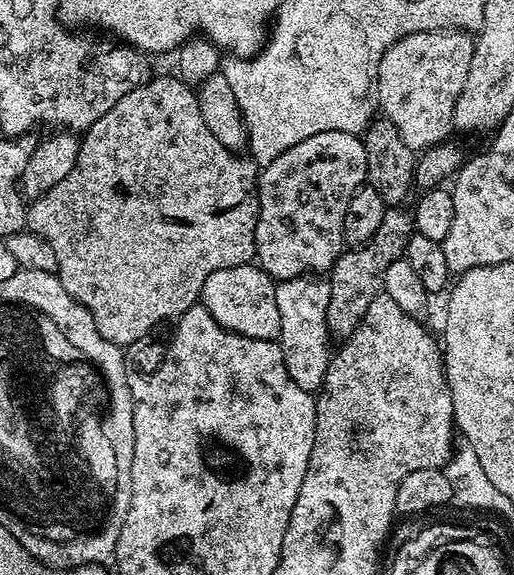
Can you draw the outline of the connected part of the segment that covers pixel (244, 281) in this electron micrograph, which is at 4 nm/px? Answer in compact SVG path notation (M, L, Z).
M259 264L222 267L214 271L210 279L206 279L200 292L200 301L210 311L210 315L214 315L216 322L228 332L275 341L280 335L276 286L277 282L269 277Z

